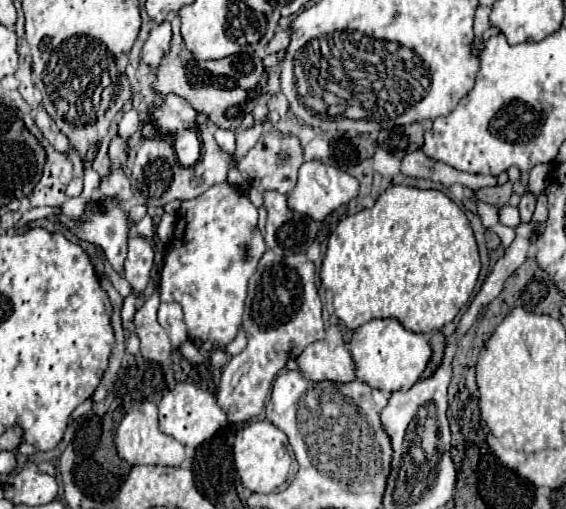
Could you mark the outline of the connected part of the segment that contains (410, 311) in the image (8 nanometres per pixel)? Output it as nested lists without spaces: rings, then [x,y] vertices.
[[[391,186],[373,208],[345,216],[331,232],[321,266],[321,284],[333,292],[335,318],[351,332],[377,318],[395,318],[409,332],[427,334],[449,324],[469,302],[479,270],[481,262],[469,220],[449,196],[439,190]]]

